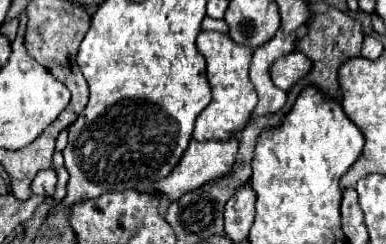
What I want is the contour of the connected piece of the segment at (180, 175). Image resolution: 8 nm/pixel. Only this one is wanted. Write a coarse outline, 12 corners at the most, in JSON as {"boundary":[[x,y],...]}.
{"boundary":[[237,138],[191,140],[159,194],[177,200],[231,172]]}

